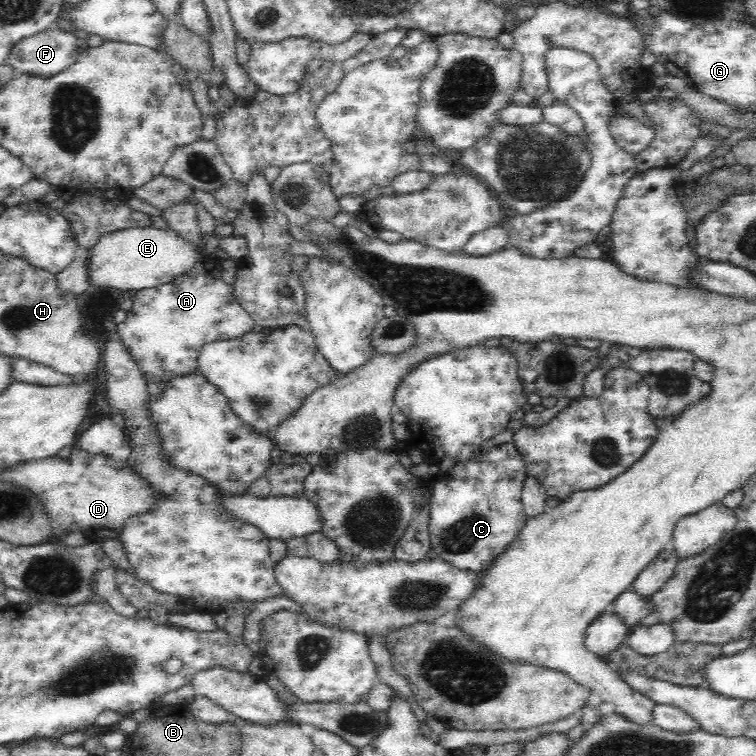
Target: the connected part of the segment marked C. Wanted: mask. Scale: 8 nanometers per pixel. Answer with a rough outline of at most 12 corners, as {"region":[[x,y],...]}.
{"region":[[513,442],[432,480],[431,551],[480,572],[527,519]]}

